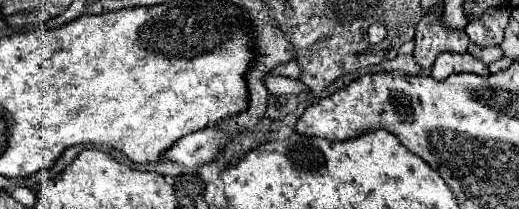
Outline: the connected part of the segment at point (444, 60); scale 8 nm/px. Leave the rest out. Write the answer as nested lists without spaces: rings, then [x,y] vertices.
[[[442,52],[434,66],[432,66],[432,76],[436,80],[442,80],[442,78],[448,78],[450,74],[458,74],[458,72],[472,72],[472,74],[478,74],[478,76],[490,76],[490,70],[488,66],[474,58],[472,54],[452,54],[452,52]]]

